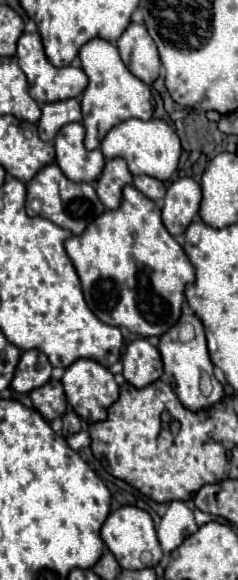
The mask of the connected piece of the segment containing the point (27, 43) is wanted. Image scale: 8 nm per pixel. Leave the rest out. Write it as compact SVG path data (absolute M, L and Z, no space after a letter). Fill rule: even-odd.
M23 33L19 43L17 43L17 63L27 75L29 81L29 95L39 101L39 103L51 103L51 101L61 101L61 99L71 99L79 97L83 89L87 87L87 75L79 67L55 67L49 63L49 59L43 53L43 45L37 33Z

